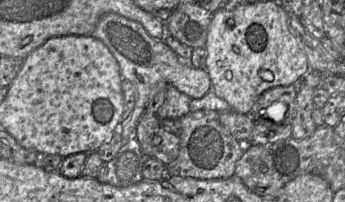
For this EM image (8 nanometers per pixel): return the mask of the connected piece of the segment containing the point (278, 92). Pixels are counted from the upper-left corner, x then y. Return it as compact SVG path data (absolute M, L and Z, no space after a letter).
M298 85L276 86L265 90L256 100L250 115L253 118L266 117L267 107L274 102L283 102L287 105L284 124L292 124L296 115L296 97Z

